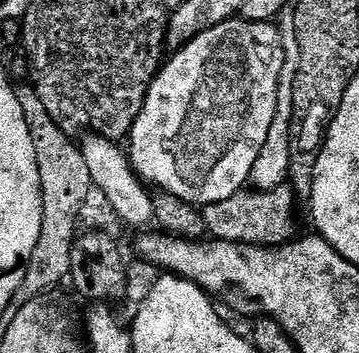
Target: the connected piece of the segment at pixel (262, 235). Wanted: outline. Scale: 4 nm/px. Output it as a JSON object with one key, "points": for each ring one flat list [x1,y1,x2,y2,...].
{"points":[[243,192,207,206,201,211,206,229,217,241,237,242,239,246,277,248,289,243,290,229,294,226,294,202,284,193]]}

